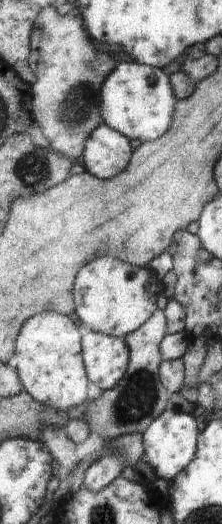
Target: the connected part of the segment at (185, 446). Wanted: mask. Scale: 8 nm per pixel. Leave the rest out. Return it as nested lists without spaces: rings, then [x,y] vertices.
[[[177,408],[166,410],[161,412],[161,415],[156,417],[150,427],[142,433],[143,454],[147,455],[147,461],[155,469],[158,478],[171,481],[195,459],[200,436],[197,421],[191,415]]]

